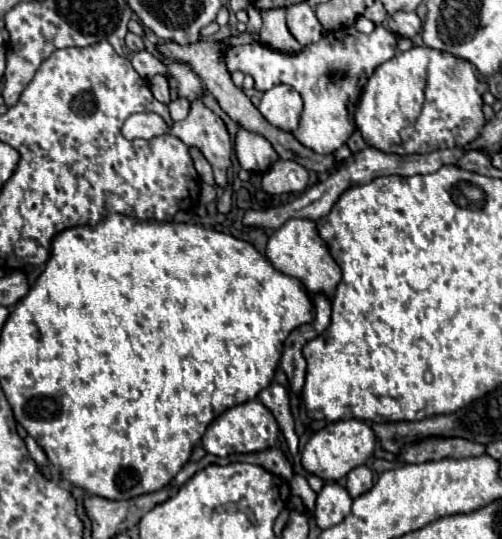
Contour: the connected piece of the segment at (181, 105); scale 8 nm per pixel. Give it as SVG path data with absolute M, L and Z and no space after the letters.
M174 99L168 107L170 107L170 115L174 121L182 121L190 113L190 103L186 99Z

